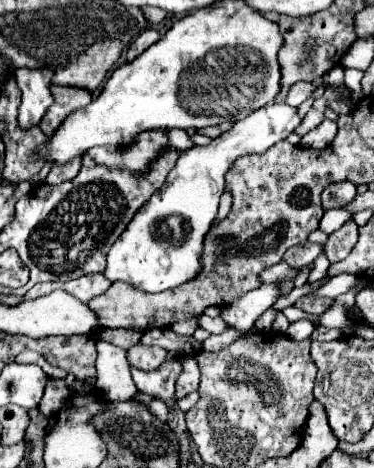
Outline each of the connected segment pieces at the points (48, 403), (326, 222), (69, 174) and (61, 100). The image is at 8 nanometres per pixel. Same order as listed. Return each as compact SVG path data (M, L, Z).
M50 380L46 384L46 392L40 402L40 412L46 416L52 416L66 404L68 398L70 398L70 392L68 392L68 386L64 384L64 380Z
M344 208L328 210L328 212L324 212L320 220L319 229L326 232L326 234L332 234L332 232L340 230L344 226L344 222L348 222L348 220L352 220L350 210L344 210Z
M76 157L65 164L54 163L46 177L46 184L60 184L71 180L78 174L81 168L81 157Z
M52 86L52 96L54 96L54 104L48 108L46 116L40 122L40 130L48 138L58 130L58 126L74 110L86 108L90 104L90 100L92 100L90 92L78 90L78 88L70 88L70 86Z

